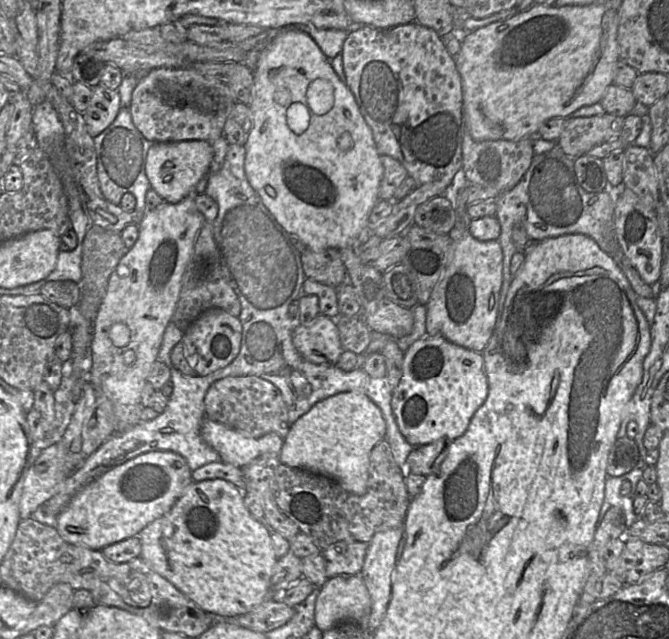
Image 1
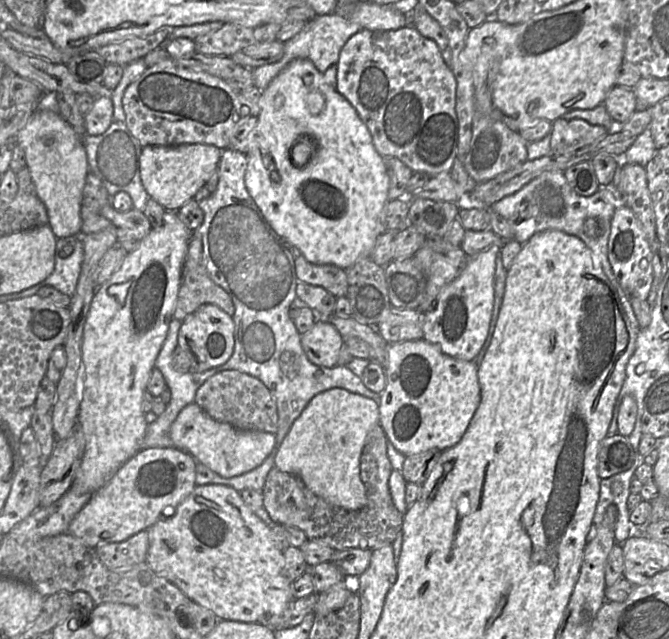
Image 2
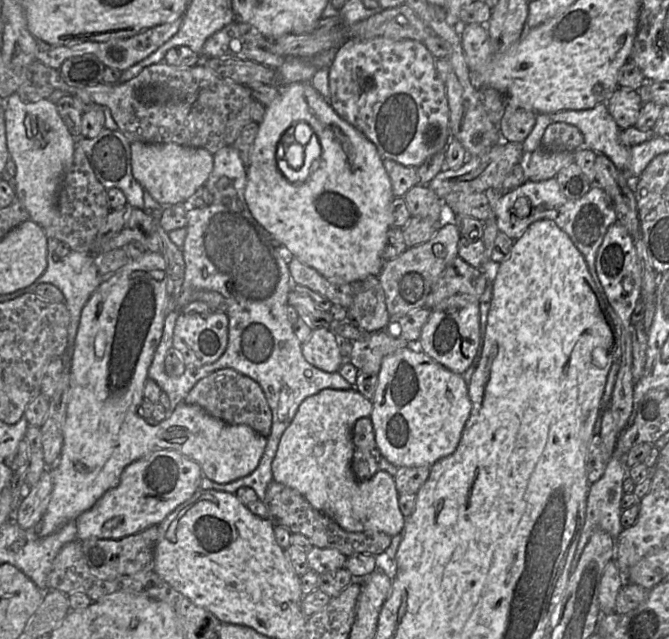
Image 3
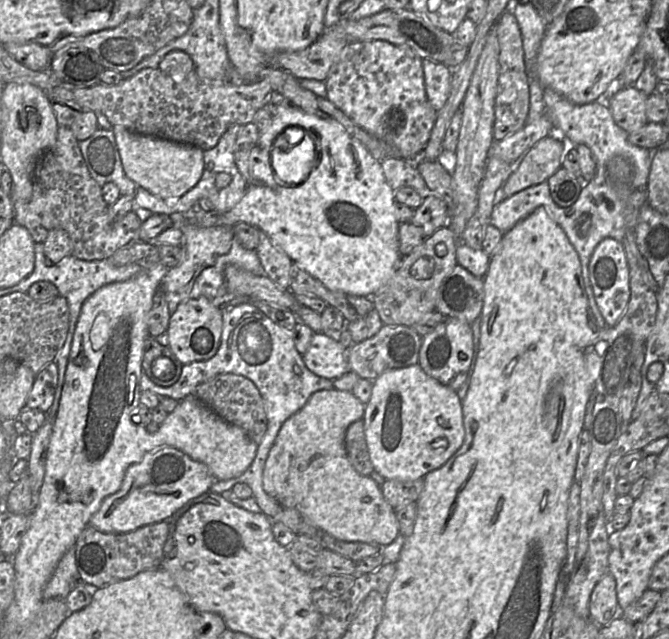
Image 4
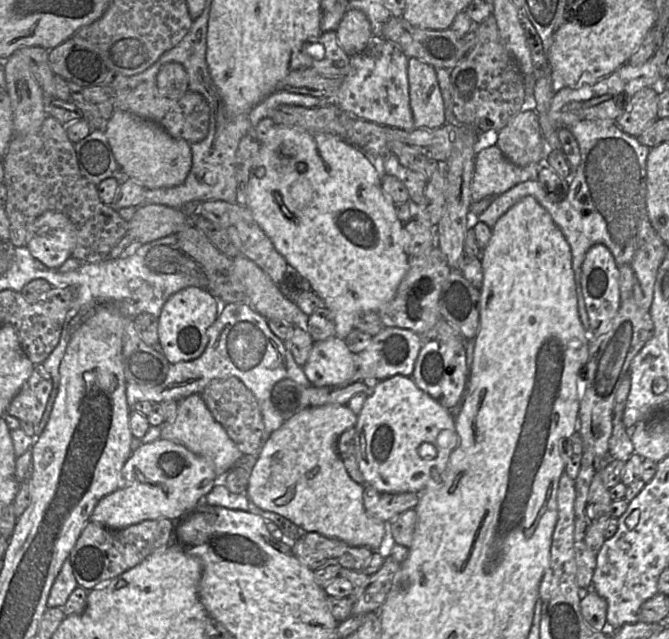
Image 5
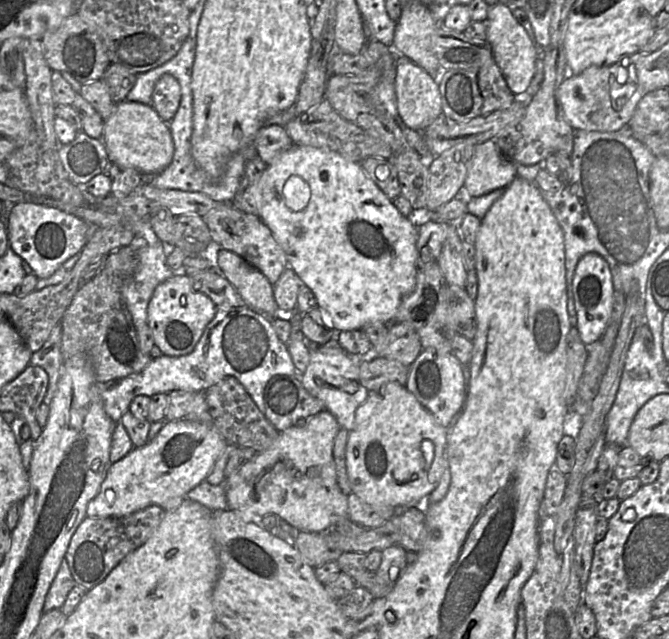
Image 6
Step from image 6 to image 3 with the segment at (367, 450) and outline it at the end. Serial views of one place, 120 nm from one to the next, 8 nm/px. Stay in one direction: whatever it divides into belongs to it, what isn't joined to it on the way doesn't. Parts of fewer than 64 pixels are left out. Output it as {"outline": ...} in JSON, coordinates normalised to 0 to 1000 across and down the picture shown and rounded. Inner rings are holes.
{"outline":[[[611,534],[610,543],[574,559],[556,629],[553,656],[564,700],[571,717],[595,732],[646,729],[655,720],[674,712],[685,700],[706,640],[701,601],[692,587],[673,581],[631,551],[623,534]]]}

